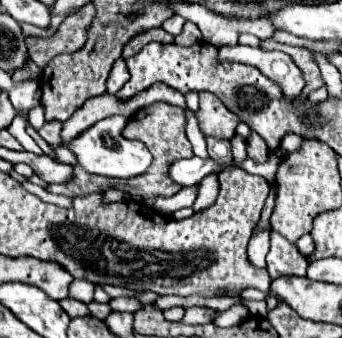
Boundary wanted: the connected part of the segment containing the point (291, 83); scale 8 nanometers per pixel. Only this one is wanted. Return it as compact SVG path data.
M218 46L220 62L242 62L262 70L272 82L276 82L286 100L296 98L304 88L304 78L292 58L284 52L268 52L252 46Z

